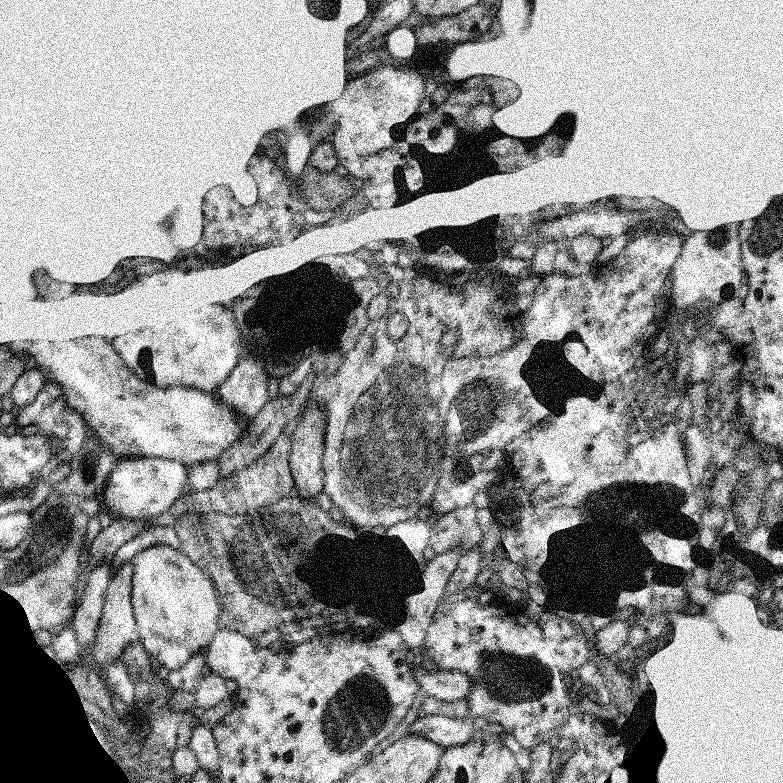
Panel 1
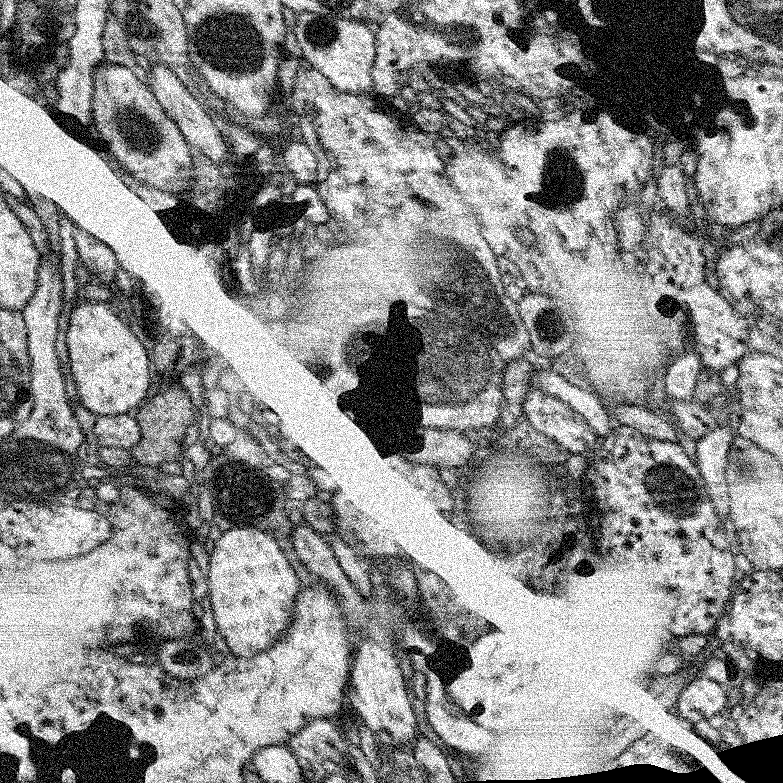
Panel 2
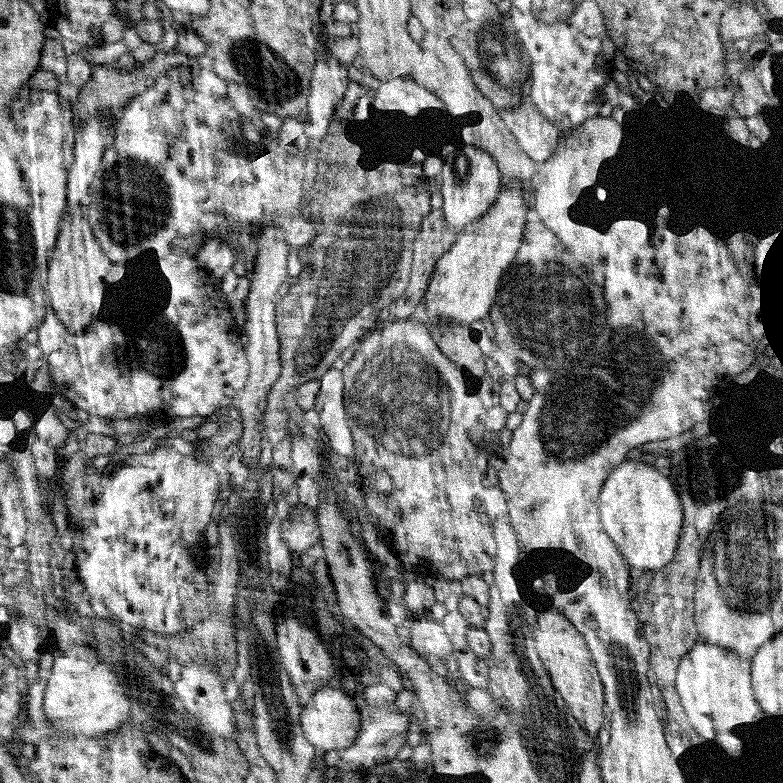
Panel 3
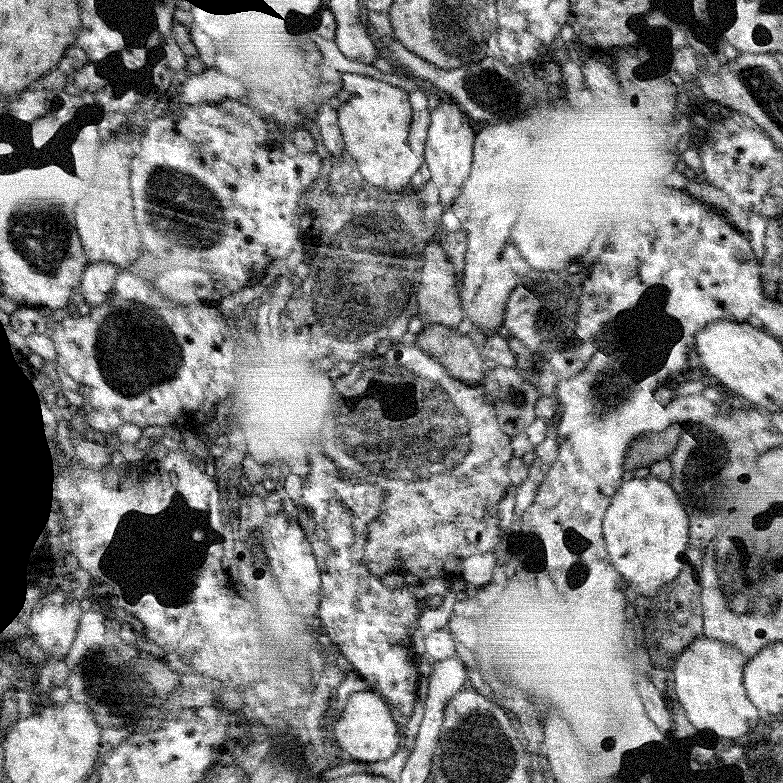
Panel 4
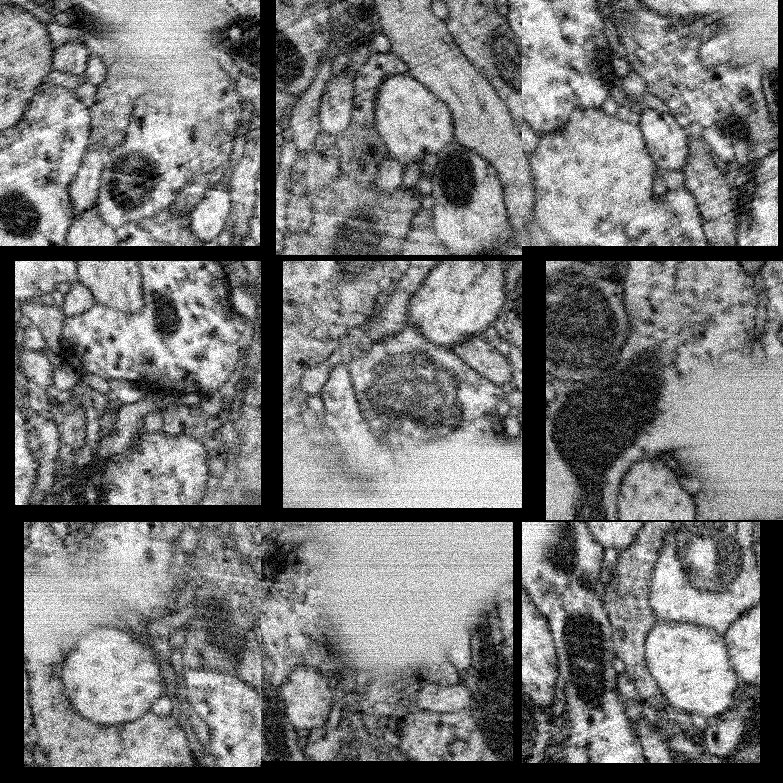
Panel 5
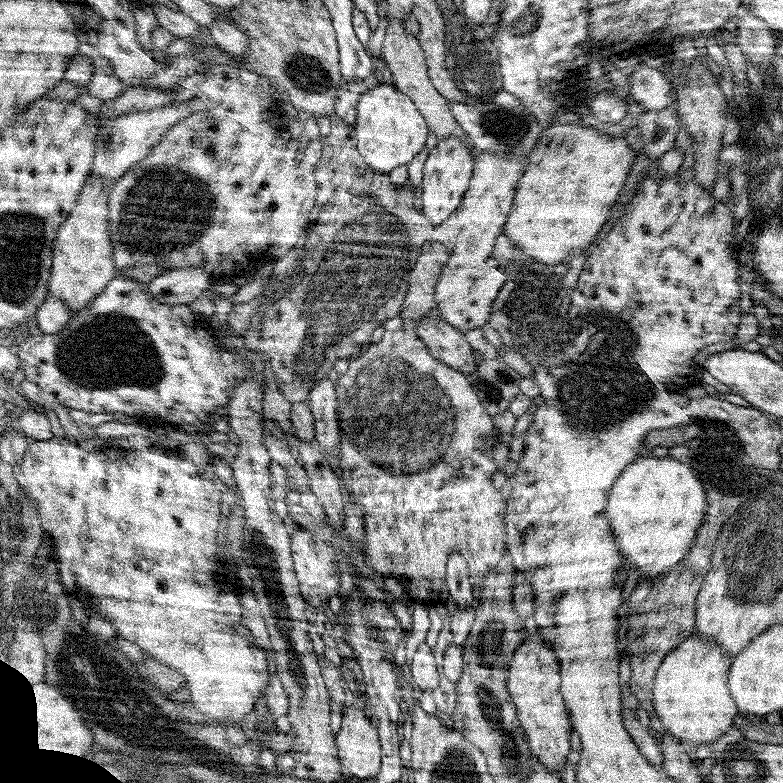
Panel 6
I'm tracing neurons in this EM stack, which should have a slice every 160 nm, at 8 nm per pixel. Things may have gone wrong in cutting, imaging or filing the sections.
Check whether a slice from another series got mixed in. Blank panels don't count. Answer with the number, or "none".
none

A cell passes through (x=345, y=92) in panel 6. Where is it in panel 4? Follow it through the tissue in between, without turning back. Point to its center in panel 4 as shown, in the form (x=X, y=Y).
(x=327, y=118)

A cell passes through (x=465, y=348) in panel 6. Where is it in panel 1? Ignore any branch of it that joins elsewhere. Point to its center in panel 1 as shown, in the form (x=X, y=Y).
(x=305, y=457)

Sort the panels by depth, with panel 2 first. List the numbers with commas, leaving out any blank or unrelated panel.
2, 1, 4, 6, 3, 5

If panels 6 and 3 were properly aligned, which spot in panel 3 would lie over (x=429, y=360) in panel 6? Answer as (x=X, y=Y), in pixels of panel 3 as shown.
(x=434, y=346)

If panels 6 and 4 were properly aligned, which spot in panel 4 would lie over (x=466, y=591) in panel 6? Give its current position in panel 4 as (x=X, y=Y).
(x=486, y=580)

